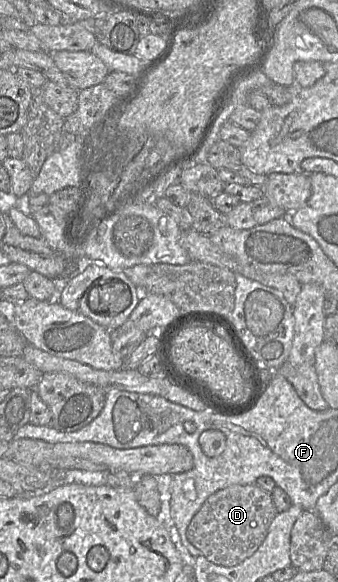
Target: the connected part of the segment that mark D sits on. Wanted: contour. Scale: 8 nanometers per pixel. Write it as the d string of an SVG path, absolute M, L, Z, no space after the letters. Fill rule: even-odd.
M256 484L232 485L216 491L206 499L189 523L186 537L214 564L237 566L263 543L277 513L271 493Z

